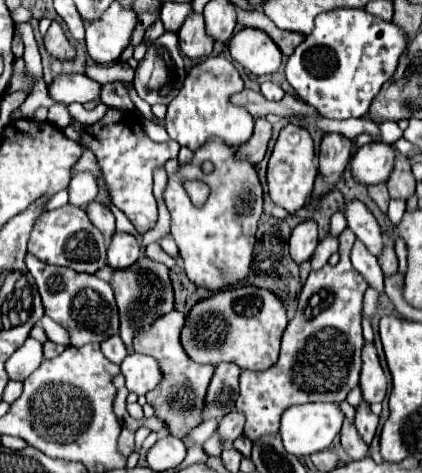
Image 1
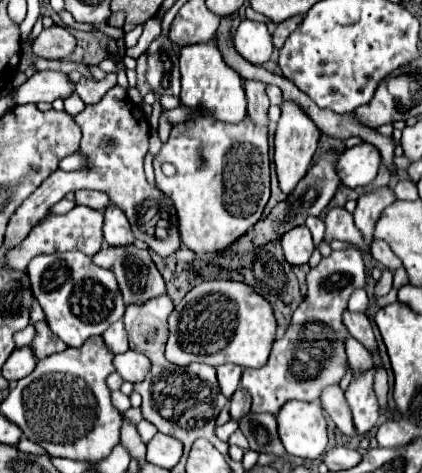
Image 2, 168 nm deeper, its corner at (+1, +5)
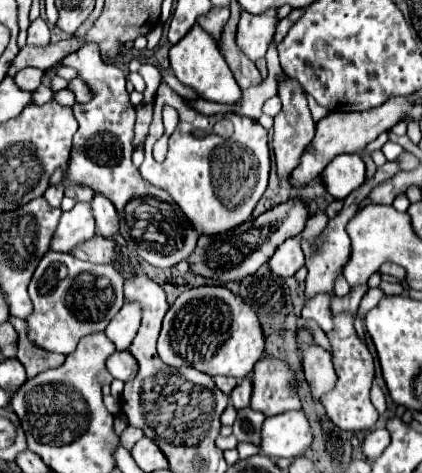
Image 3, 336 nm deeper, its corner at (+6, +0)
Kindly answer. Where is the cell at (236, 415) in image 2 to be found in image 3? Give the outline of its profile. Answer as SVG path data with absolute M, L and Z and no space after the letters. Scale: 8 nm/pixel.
M247 375L243 381L239 381L239 385L229 393L231 403L237 409L249 407L249 399L251 399L251 391L253 391L253 383L251 383L251 375Z

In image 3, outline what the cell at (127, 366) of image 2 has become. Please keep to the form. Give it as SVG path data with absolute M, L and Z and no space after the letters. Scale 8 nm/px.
M115 351L107 359L107 369L115 379L129 381L137 375L137 361L129 351Z

